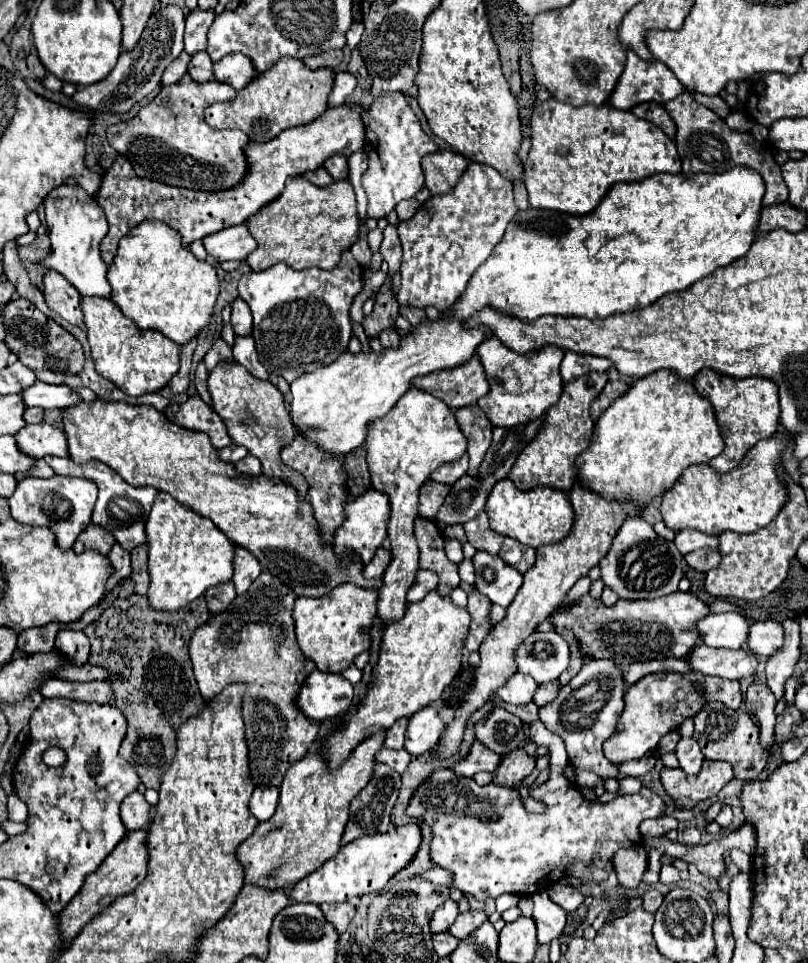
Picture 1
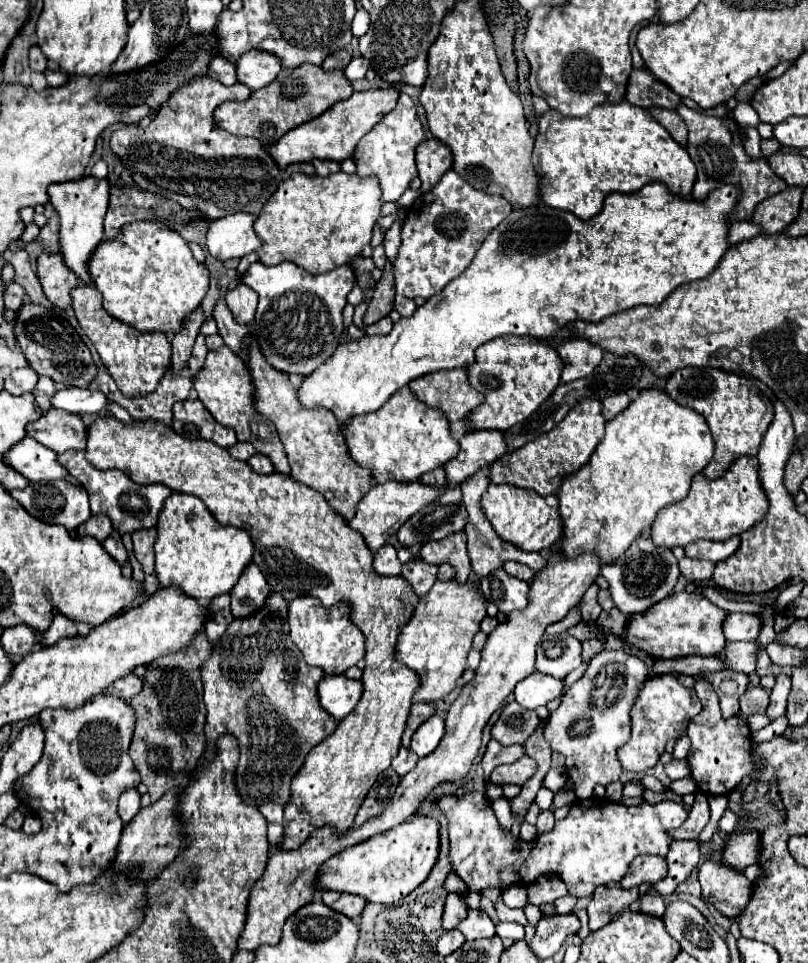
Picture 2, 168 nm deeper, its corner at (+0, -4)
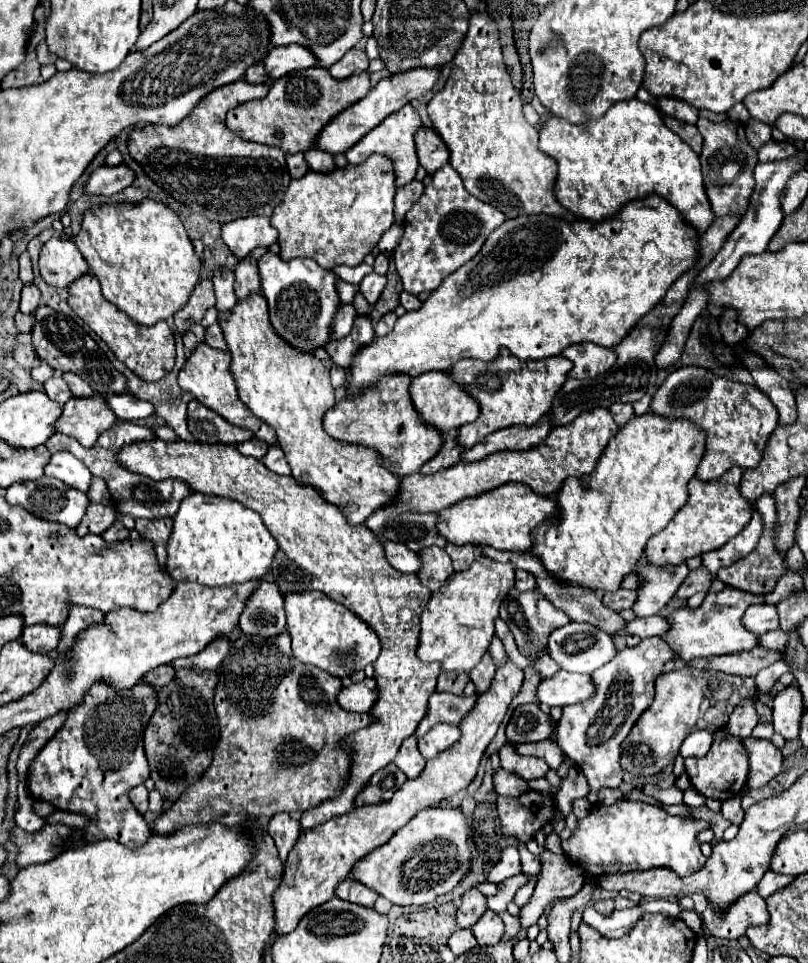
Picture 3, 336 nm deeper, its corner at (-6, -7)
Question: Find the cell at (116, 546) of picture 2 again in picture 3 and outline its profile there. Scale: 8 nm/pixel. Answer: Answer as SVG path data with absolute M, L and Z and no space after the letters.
M112 522L112 526L102 534L102 538L106 540L106 542L116 542L116 540L126 540L128 538L128 530L124 528L124 524L122 522Z

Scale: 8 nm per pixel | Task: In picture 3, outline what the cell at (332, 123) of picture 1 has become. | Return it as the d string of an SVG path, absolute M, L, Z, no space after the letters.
M412 68L406 72L398 72L392 74L384 80L380 80L370 92L368 96L364 96L362 100L358 100L356 104L352 104L350 108L346 108L344 112L340 112L318 136L316 146L322 150L328 150L330 154L342 154L348 148L352 148L364 134L368 134L372 128L376 128L386 116L390 116L392 112L398 112L400 108L404 108L406 104L410 104L412 100L428 94L432 90L432 86L436 84L440 76L440 68Z

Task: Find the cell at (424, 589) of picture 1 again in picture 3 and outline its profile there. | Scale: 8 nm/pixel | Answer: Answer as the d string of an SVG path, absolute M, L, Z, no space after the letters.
M428 546L428 548L420 550L420 556L422 556L422 568L420 568L418 576L420 576L422 584L434 592L454 574L452 560L444 552L444 548L438 548L438 546Z

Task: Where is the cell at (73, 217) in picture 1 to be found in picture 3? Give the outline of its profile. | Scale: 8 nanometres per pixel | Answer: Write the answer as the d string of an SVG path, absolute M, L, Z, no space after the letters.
M104 164L92 172L86 184L86 194L112 196L128 188L134 182L134 178L136 178L136 172L128 164L118 164L118 166Z

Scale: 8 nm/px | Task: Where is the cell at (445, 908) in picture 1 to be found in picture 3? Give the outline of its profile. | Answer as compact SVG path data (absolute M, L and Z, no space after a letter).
M478 890L464 892L462 904L456 914L458 928L472 928L486 910L488 910L488 904L486 904L486 896L482 892L478 892Z

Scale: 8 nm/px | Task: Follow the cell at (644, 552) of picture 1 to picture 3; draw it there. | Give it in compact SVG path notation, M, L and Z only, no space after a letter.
M644 566L638 574L644 584L638 588L638 600L634 604L634 612L638 618L654 616L660 608L664 608L688 576L688 566L674 566L672 570L656 570L656 566Z

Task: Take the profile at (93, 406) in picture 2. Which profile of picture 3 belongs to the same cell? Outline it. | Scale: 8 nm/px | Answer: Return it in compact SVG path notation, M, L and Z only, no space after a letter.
M112 394L106 398L108 398L108 404L112 404L112 410L120 420L136 422L136 420L142 420L142 418L156 414L154 404L138 400L132 394Z

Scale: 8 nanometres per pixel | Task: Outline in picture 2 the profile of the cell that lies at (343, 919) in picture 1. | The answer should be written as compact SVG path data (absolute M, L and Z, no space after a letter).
M326 891L326 895L322 895L322 901L330 909L346 915L352 921L356 921L360 917L360 913L364 911L364 905L366 905L366 899L362 899L358 895L338 895L334 891Z

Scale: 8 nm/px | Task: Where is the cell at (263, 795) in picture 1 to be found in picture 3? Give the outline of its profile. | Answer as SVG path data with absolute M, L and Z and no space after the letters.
M282 812L282 814L274 814L270 818L266 830L274 838L276 848L280 852L280 860L284 862L288 858L288 852L292 850L298 834L300 834L300 822L294 816Z

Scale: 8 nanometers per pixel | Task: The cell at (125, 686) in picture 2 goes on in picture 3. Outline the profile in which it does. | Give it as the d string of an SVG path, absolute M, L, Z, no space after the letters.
M164 664L164 666L158 666L156 670L150 670L142 682L148 682L148 684L152 684L156 688L162 688L174 678L174 674L176 674L174 666L172 664Z

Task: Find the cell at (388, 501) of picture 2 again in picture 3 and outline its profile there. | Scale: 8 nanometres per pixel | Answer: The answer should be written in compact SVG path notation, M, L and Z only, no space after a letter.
M594 408L592 412L580 414L572 424L554 428L542 444L538 444L530 450L524 450L524 452L500 450L500 452L488 454L484 460L478 460L478 462L462 462L460 460L458 464L442 468L434 474L414 472L414 474L402 478L398 500L392 506L372 514L366 522L366 526L376 536L380 536L380 530L384 530L384 522L388 522L388 518L392 518L392 514L400 514L406 510L410 510L410 512L438 512L444 506L460 502L462 498L478 496L482 492L494 490L506 482L520 482L520 484L530 486L536 494L554 496L560 490L564 478L584 476L596 468L600 454L608 446L610 438L616 436L616 432L618 432L618 424L612 420L610 412L606 408Z

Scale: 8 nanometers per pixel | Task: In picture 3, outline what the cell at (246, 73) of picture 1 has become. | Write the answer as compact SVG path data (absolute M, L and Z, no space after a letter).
M288 44L288 46L274 46L268 52L268 58L264 60L266 70L272 80L294 72L294 70L306 70L318 66L318 58L304 46L298 44Z

